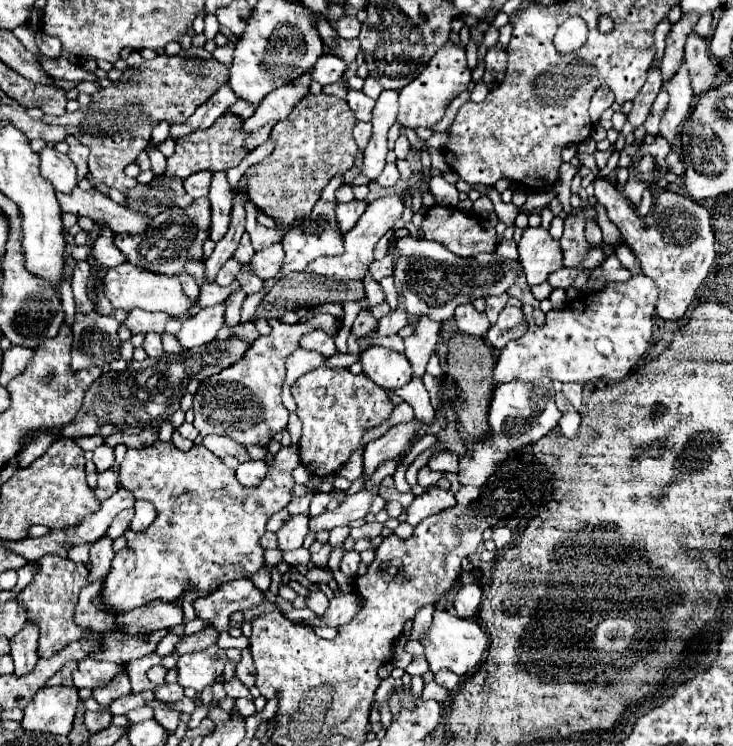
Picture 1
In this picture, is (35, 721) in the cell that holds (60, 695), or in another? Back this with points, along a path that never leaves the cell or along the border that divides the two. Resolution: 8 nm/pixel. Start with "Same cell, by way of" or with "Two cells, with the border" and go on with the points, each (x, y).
Same cell, by way of (46, 710)

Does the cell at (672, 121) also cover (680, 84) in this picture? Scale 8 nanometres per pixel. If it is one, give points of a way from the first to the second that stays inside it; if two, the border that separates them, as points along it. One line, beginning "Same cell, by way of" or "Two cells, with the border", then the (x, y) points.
Same cell, by way of (680, 103)

